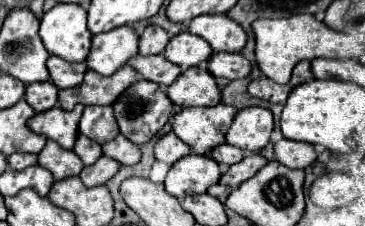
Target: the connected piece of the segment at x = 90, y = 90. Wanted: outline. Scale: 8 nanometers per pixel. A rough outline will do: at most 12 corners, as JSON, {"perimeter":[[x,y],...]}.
{"perimeter":[[130,65],[114,75],[88,69],[82,85],[60,89],[58,105],[112,105],[138,73]]}

